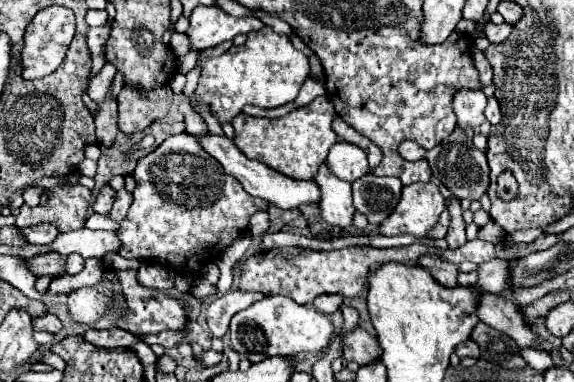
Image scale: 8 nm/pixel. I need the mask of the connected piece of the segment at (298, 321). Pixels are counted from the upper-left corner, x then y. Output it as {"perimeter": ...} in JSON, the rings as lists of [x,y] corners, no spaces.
{"perimeter":[[[264,297],[250,305],[244,311],[238,311],[230,323],[230,345],[240,357],[248,359],[250,363],[264,361],[266,357],[294,357],[300,353],[322,351],[334,335],[334,325],[328,315],[310,309],[306,305],[296,305],[288,297]]]}

